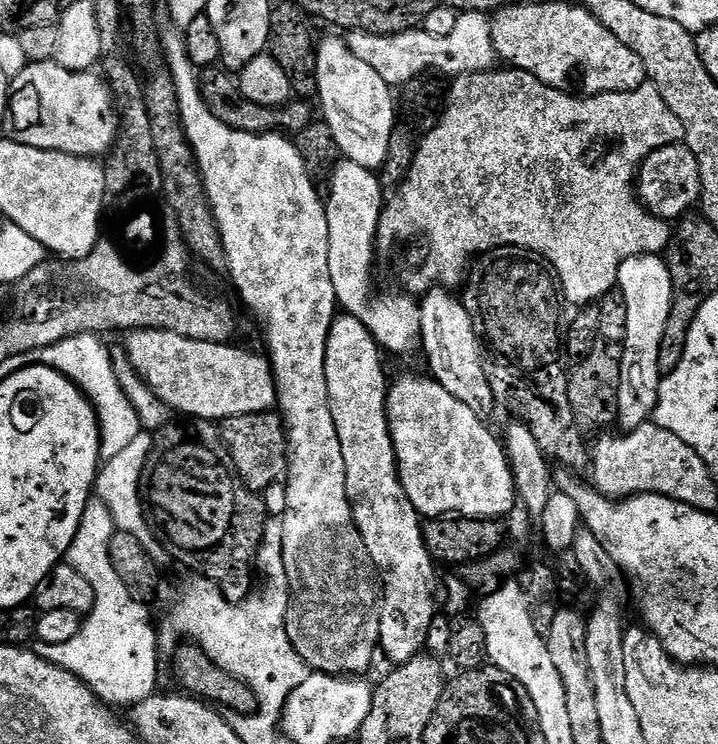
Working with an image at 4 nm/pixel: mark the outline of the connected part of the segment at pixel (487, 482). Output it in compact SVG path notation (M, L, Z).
M431 375L424 376L400 376L397 380L391 381L388 389L388 425L390 426L390 434L392 435L392 445L394 446L394 454L396 455L396 464L400 468L400 481L402 482L402 490L406 494L406 498L410 498L410 502L414 506L414 510L419 512L424 518L443 518L445 516L479 516L481 518L507 518L511 514L511 510L518 499L516 495L516 483L514 482L514 474L512 467L508 464L508 454L504 451L504 446L499 435L496 436L487 428L485 421L478 415L474 414L474 410L470 410L470 406L458 402L458 398L454 398L454 394L450 394L446 390L446 386L442 386L438 381L433 380Z

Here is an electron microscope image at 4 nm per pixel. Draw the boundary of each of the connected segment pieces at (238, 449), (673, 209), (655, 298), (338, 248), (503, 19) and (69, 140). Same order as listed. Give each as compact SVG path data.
M275 411L227 416L219 425L218 435L228 449L236 473L252 492L263 493L265 488L277 483L287 473L288 441L283 419Z
M683 142L654 150L640 164L639 173L634 181L634 191L649 214L660 220L679 221L700 203L698 158Z
M663 255L626 258L620 267L618 290L626 298L626 334L622 341L621 385L614 389L618 396L616 424L629 432L649 423L660 393L662 373L658 354L672 309L672 279L667 259Z
M344 160L343 162L337 164L335 170L333 170L330 177L330 185L332 184L332 189L329 190L328 196L326 192L326 207L328 209L328 225L330 226L330 282L334 282L334 294L336 295L336 303L345 313L357 316L357 318L362 321L362 323L367 326L370 330L370 334L376 340L377 344L380 345L381 349L385 353L388 352L412 352L421 347L422 344L422 318L420 317L420 307L419 303L411 300L413 297L408 296L384 296L381 300L371 300L372 296L372 255L377 255L378 249L376 247L376 231L380 225L380 214L382 211L382 196L380 200L380 195L382 195L382 189L380 182L375 171L358 166L352 160Z
M514 2L509 8L499 9L491 17L492 45L497 57L505 65L521 68L534 74L546 86L559 92L579 94L581 97L597 96L607 92L629 92L646 83L646 73L642 58L630 50L594 14L590 14L579 3L572 4L520 4Z
M55 59L25 71L10 96L6 123L11 140L71 156L100 158L111 152L118 131L116 105L107 83L96 75L95 71L71 72Z

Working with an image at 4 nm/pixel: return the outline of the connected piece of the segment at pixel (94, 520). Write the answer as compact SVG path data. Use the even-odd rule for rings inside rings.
M89 502L78 534L68 547L66 560L88 579L94 588L96 605L87 613L78 635L61 645L37 645L35 652L44 660L74 673L104 703L130 708L152 696L157 689L159 635L153 613L151 616L148 608L131 596L131 589L123 584L111 564L108 547L116 531L111 510L101 502Z

